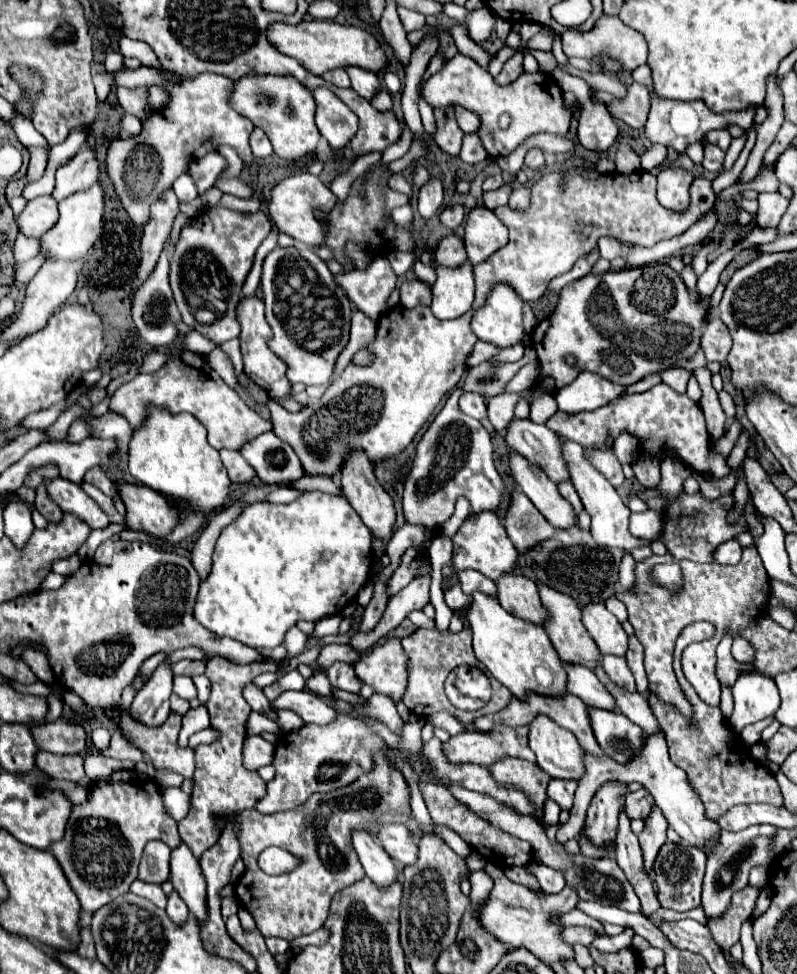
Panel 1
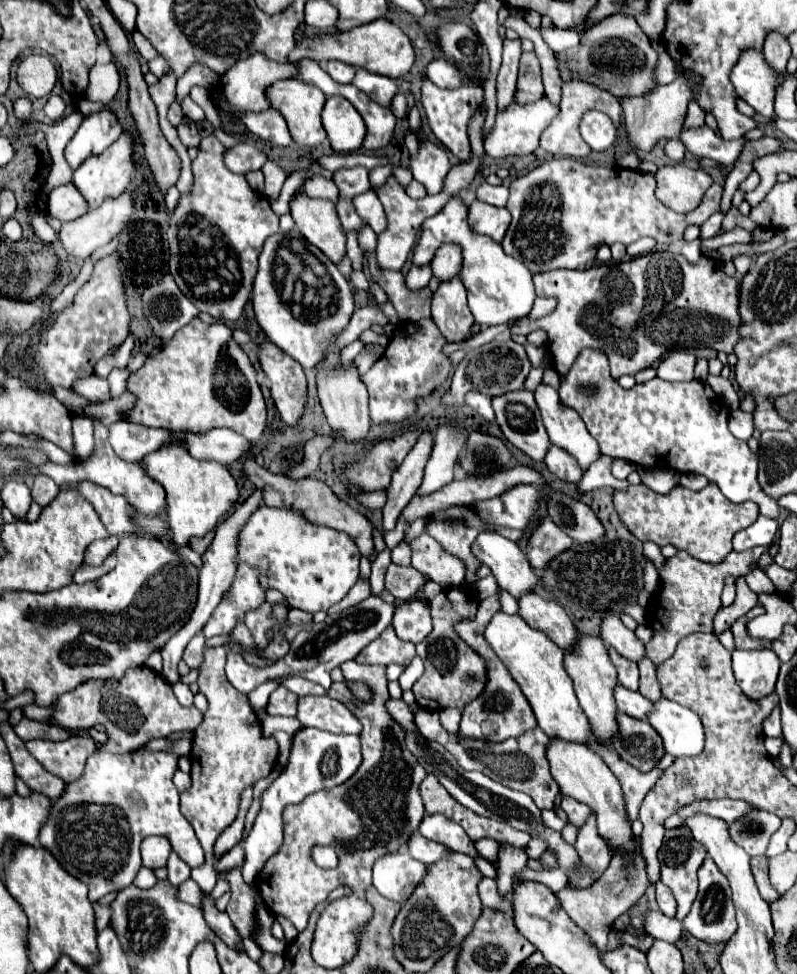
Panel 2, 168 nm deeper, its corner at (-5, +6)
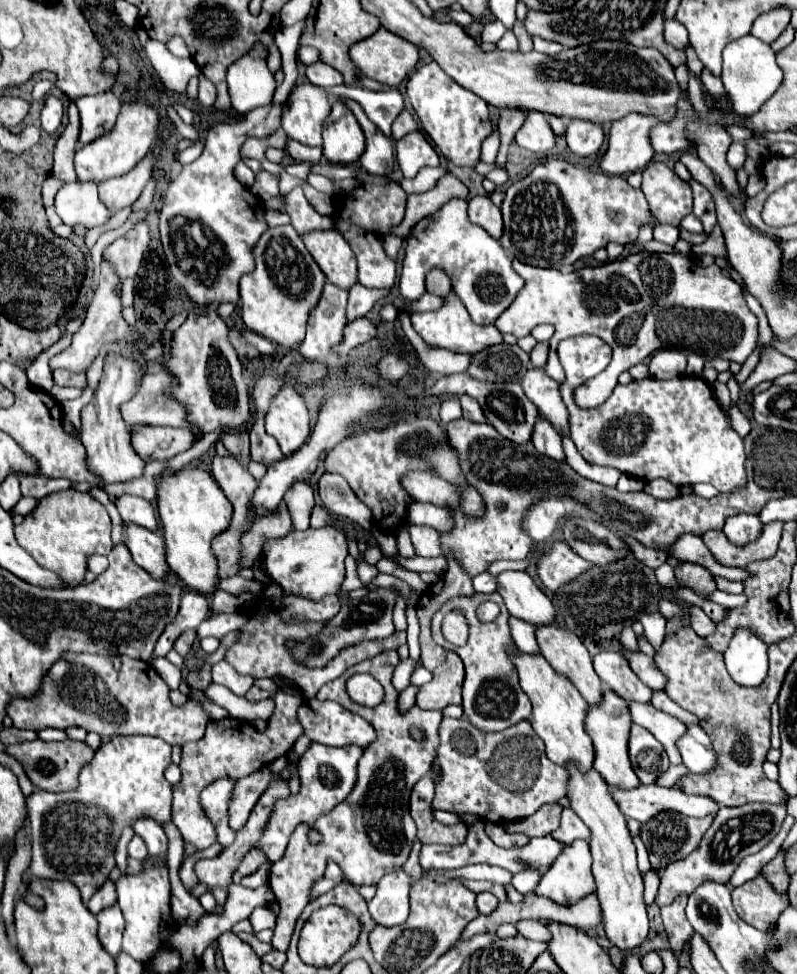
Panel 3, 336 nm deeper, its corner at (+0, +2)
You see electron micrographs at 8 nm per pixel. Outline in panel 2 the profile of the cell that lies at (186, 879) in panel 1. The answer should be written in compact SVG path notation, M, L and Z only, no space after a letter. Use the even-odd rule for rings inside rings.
M203 894L203 898L201 898L201 910L203 910L205 922L211 926L211 930L213 930L223 942L227 942L229 946L241 948L241 936L237 934L233 922L227 918L225 912L215 910L215 902L213 902L211 896Z

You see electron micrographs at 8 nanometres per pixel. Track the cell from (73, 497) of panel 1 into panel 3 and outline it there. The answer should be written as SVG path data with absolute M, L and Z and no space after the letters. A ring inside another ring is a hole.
M126 524L124 544L128 546L134 562L154 580L166 580L170 576L170 568L166 566L166 544L158 532L136 524Z

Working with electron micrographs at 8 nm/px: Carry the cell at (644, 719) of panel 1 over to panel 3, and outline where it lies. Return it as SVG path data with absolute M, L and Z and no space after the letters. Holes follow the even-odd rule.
M688 726L688 732L678 742L684 764L692 774L708 774L718 764L708 734L698 726Z

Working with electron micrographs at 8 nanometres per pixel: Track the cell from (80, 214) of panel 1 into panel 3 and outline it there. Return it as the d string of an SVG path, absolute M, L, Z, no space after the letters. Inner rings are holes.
M132 98L132 100L122 100L122 108L118 114L118 122L110 134L102 134L102 138L96 138L90 142L90 146L82 146L76 152L76 174L78 180L96 180L102 182L112 176L120 176L130 172L140 158L144 158L150 148L156 144L160 130L158 122L158 112L152 104L148 104L144 98Z

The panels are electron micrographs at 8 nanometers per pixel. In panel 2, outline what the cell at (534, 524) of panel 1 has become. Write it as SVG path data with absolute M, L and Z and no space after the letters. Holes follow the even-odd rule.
M545 516L539 522L539 526L531 532L525 552L531 566L535 570L543 570L553 556L567 550L571 544L573 540L559 526L555 526L555 522L549 520L549 516Z

